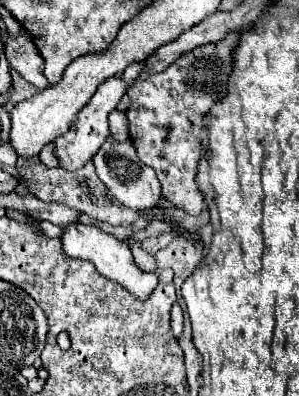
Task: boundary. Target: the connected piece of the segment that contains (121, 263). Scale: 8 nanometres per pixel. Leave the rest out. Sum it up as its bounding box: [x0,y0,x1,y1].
[62,223,158,301]

